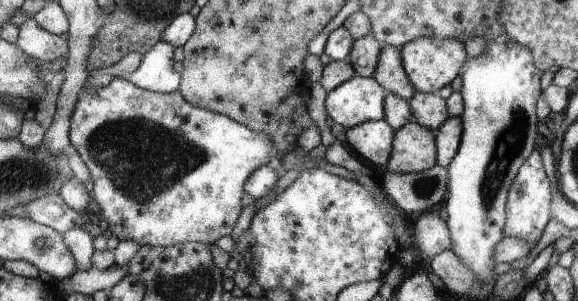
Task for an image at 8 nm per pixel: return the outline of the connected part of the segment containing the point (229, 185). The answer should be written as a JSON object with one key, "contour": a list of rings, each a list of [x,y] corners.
{"contour":[[[114,77],[108,85],[97,88],[97,91],[93,91],[91,86],[88,88],[86,86],[81,87],[80,97],[77,97],[77,105],[72,112],[73,115],[69,119],[71,149],[76,150],[89,168],[91,181],[94,185],[91,191],[93,199],[100,207],[101,217],[107,220],[108,227],[114,231],[119,241],[121,239],[135,239],[143,246],[174,246],[187,242],[203,243],[208,246],[216,244],[224,235],[231,235],[233,227],[237,225],[237,219],[239,219],[241,209],[244,206],[241,205],[243,185],[246,185],[246,181],[263,165],[275,165],[270,159],[273,146],[265,135],[247,129],[246,125],[236,122],[234,118],[191,105],[179,91],[175,93],[152,92],[151,90],[143,90],[127,79]]]}

